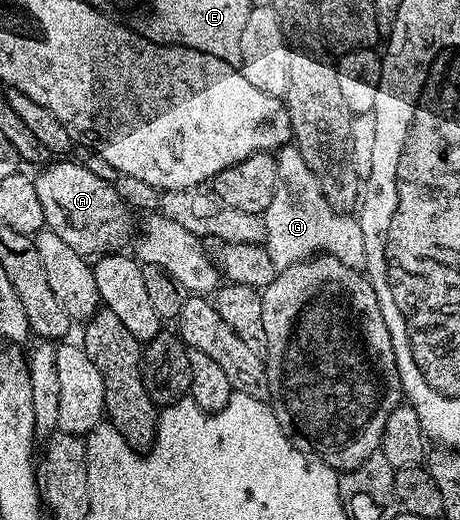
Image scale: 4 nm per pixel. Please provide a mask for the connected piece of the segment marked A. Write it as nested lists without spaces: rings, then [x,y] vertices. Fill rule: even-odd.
[[[56,160],[45,165],[41,174],[35,175],[36,187],[38,188],[38,200],[42,203],[44,212],[44,225],[53,230],[74,252],[85,256],[103,256],[125,249],[124,245],[131,243],[132,217],[134,211],[127,206],[114,192],[102,176],[94,176],[90,168],[86,168],[83,161],[64,162],[68,160]]]

